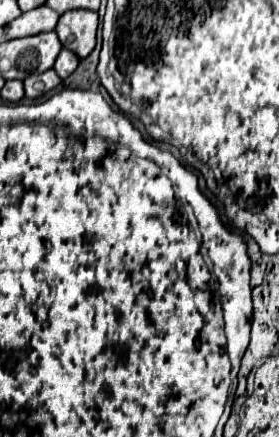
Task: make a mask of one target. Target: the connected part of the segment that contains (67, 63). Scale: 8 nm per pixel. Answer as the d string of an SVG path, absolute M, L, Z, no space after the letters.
M61 50L61 54L59 54L57 60L55 60L53 70L59 74L61 80L65 80L65 78L77 68L77 64L79 64L79 58L77 58L73 52L69 52L69 50Z

